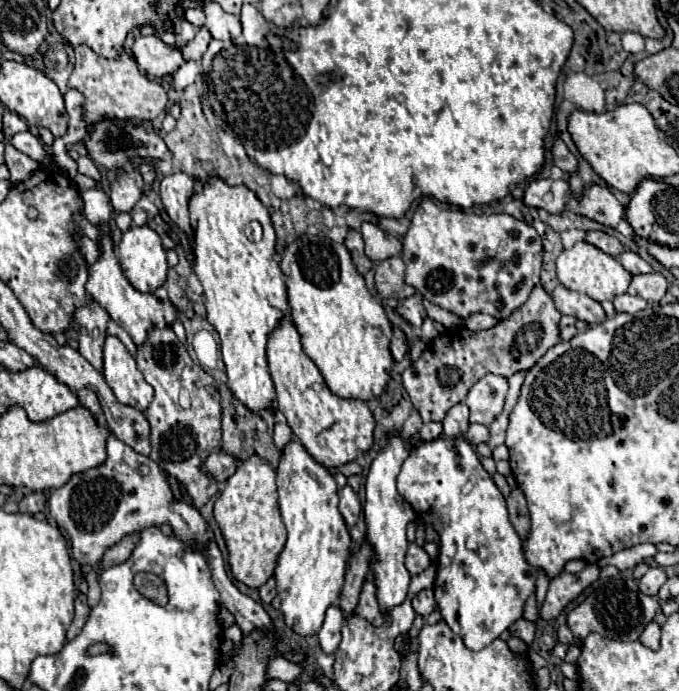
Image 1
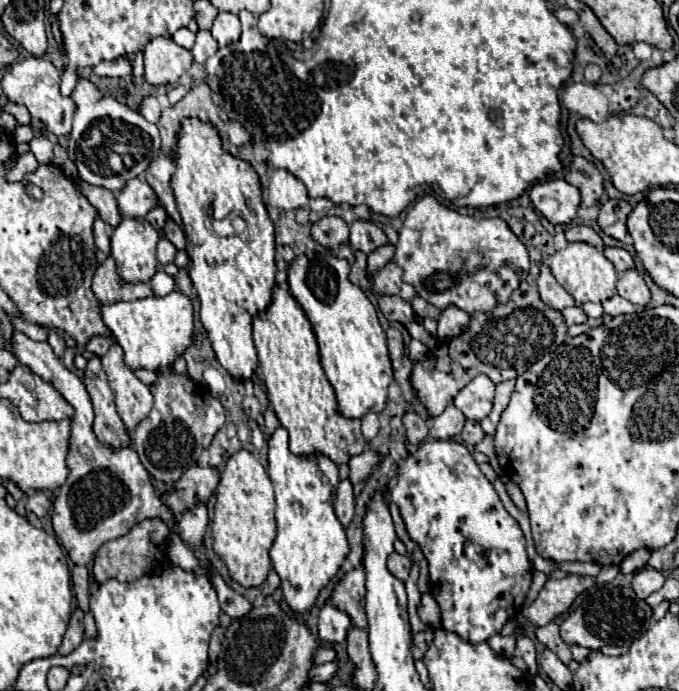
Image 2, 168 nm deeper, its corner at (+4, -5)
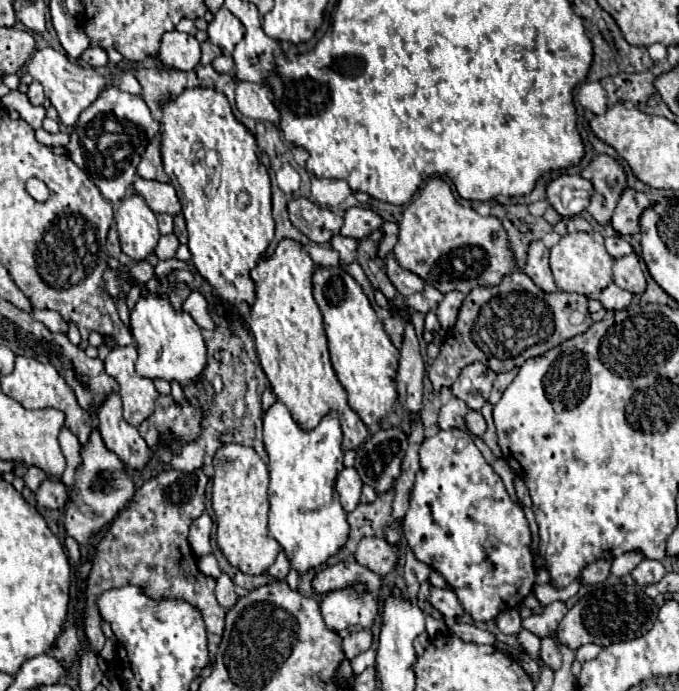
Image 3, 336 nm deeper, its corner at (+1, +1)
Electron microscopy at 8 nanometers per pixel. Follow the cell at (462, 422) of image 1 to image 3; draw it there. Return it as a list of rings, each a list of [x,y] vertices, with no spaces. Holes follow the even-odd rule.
[[[452,397],[446,405],[442,405],[440,413],[438,413],[438,427],[440,429],[462,429],[466,431],[466,423],[464,417],[468,413],[468,407],[464,401]]]

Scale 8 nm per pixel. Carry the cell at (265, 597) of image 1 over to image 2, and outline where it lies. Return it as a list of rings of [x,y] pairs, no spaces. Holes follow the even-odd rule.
[[[275,569],[269,573],[269,577],[265,579],[265,583],[263,583],[263,587],[261,587],[261,593],[267,597],[267,595],[271,595],[277,587],[281,585],[281,579],[279,579],[279,575],[275,573]]]

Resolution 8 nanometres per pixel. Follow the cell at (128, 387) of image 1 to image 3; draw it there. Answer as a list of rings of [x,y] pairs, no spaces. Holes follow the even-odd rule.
[[[128,345],[114,347],[104,361],[106,373],[118,383],[118,395],[124,403],[124,419],[134,427],[138,427],[154,411],[154,401],[158,397],[154,383],[146,377],[138,377],[134,371],[136,357],[136,347]]]

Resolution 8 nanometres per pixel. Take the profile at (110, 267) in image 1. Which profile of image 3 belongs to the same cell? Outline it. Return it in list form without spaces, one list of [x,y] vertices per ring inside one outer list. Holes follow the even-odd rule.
[[[174,283],[164,297],[140,297],[138,303],[130,309],[130,331],[138,345],[138,375],[148,379],[160,377],[166,381],[178,381],[180,385],[186,385],[200,377],[202,369],[206,367],[206,345],[196,321],[190,317],[190,313],[182,311],[182,303],[188,299],[188,295],[188,285]]]

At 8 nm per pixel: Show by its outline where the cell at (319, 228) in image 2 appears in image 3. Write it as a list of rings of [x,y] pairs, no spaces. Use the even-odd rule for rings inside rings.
[[[304,197],[290,201],[288,213],[294,227],[298,227],[314,243],[330,243],[332,237],[340,235],[342,215],[318,207]]]

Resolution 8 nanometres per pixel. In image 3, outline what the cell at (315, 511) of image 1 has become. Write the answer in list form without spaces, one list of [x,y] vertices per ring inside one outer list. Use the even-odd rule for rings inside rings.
[[[276,401],[264,415],[264,445],[270,457],[270,537],[278,541],[298,575],[320,567],[348,541],[350,525],[340,505],[334,481],[342,469],[342,431],[334,413],[312,431],[302,431],[284,403]]]

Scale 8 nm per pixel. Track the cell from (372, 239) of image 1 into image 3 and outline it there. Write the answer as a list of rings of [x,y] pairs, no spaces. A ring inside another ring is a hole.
[[[352,207],[346,211],[344,215],[344,227],[342,227],[342,235],[344,237],[352,237],[352,239],[362,239],[362,237],[370,237],[370,233],[378,231],[382,227],[382,217],[378,213],[374,213],[372,209],[362,209],[362,207]]]

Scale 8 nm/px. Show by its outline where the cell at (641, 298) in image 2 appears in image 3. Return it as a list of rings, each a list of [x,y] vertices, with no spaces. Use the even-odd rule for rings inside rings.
[[[634,253],[614,261],[614,283],[634,295],[642,295],[646,291],[646,279]]]

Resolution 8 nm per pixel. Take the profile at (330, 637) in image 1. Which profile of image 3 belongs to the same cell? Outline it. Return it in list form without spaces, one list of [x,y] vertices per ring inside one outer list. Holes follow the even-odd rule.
[[[356,585],[326,593],[320,609],[326,627],[344,638],[352,632],[368,629],[374,623],[378,615],[378,601]]]

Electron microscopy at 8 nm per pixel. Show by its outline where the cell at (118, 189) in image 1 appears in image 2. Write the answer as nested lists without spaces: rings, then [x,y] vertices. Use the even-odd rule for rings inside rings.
[[[131,179],[131,183],[127,183],[127,187],[123,187],[123,191],[117,195],[117,205],[121,215],[141,219],[159,203],[155,191],[147,183],[141,183],[139,179]]]

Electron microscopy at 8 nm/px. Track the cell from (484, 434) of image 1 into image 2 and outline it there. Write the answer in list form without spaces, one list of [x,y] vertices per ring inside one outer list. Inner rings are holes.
[[[467,421],[463,431],[461,431],[461,437],[463,437],[465,443],[477,445],[485,437],[485,433],[483,433],[483,429],[481,429],[481,425],[477,421]]]

